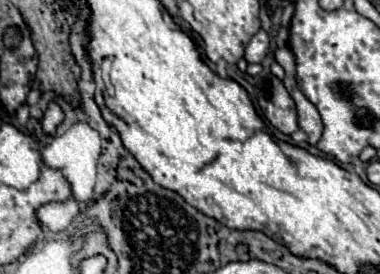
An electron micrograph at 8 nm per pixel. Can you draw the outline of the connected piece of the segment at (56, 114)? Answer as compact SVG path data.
M50 104L48 110L46 110L46 114L44 114L44 120L42 120L44 134L52 136L56 132L56 126L62 122L62 118L64 118L64 114L62 114L60 106L58 104Z

